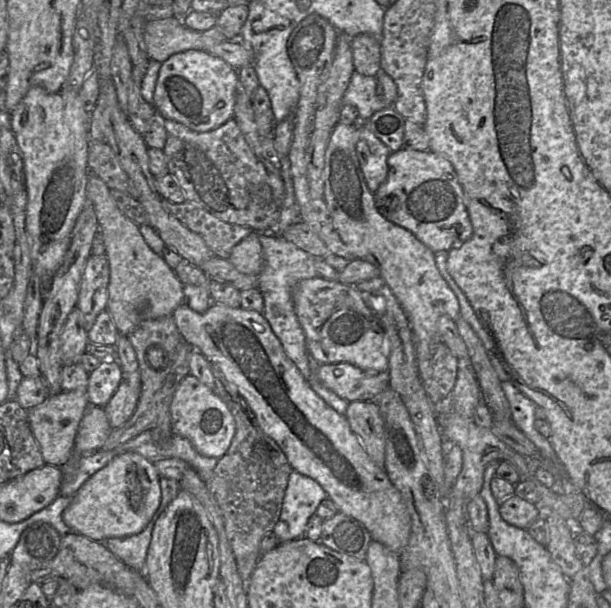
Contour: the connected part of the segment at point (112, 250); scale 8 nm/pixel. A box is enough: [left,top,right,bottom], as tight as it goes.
[87,167,184,335]

